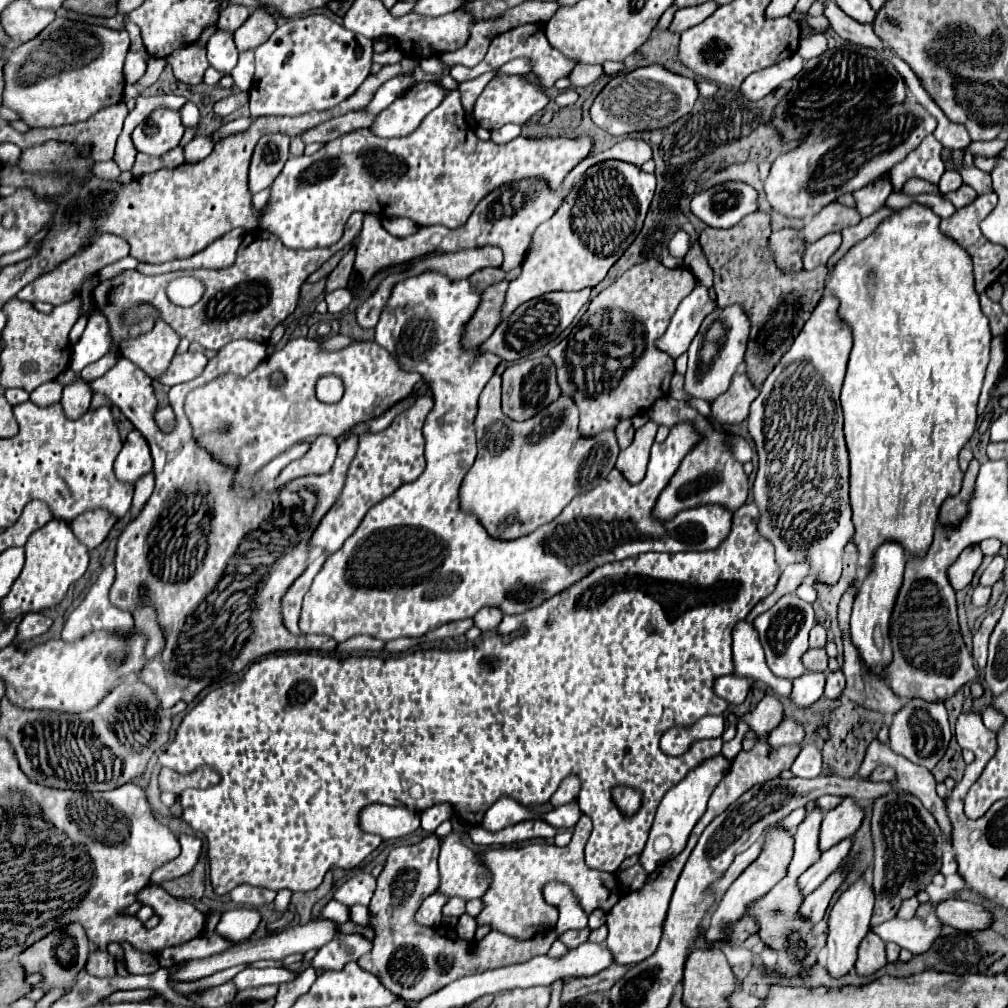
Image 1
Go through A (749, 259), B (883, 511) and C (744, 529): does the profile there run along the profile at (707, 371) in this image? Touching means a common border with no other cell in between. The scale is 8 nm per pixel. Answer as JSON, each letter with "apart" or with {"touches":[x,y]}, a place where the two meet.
{"A":{"touches":[748,323]},"B":"apart","C":"apart"}

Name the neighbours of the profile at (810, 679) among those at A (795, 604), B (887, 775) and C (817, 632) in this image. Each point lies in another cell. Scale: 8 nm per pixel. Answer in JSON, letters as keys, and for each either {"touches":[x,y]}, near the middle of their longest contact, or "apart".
{"A":{"touches":[799,675]},"B":"apart","C":"apart"}

